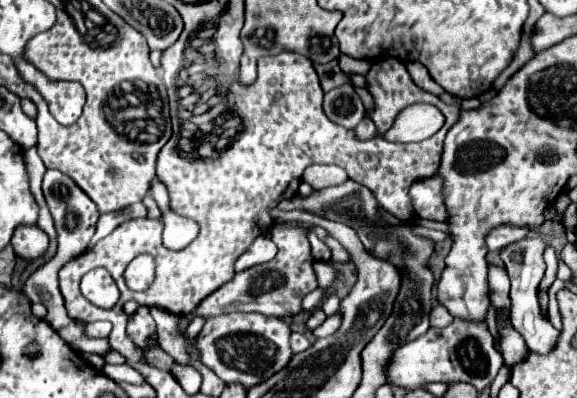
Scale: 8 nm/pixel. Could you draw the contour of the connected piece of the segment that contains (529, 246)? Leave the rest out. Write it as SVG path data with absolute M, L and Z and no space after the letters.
M526 237L518 243L510 243L500 251L500 259L504 261L504 267L510 275L512 289L510 289L510 299L512 299L512 309L510 309L510 323L516 331L522 333L526 339L526 346L530 351L536 353L548 353L552 347L556 347L556 339L560 331L552 327L550 321L546 321L540 315L540 305L538 305L538 285L544 277L544 249L546 243L542 237Z

